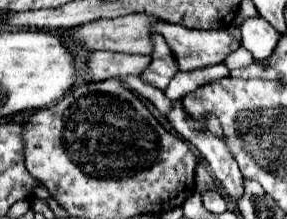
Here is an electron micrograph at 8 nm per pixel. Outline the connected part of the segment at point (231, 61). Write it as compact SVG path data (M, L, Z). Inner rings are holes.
M239 47L239 51L233 51L233 53L229 55L229 59L225 59L225 65L227 65L229 69L247 67L247 65L251 65L251 63L255 63L255 57L253 57L245 47Z

